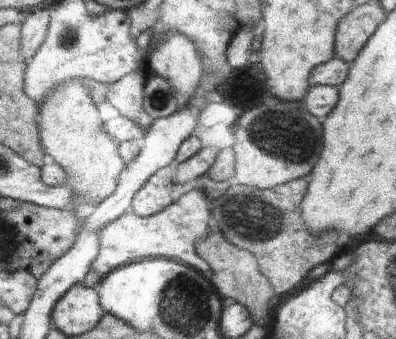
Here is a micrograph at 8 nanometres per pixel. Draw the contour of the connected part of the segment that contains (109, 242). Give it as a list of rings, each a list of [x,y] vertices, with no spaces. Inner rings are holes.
[[[193,191],[185,197],[181,197],[177,203],[169,205],[167,209],[159,211],[151,217],[139,217],[135,213],[125,213],[119,219],[104,225],[103,231],[99,233],[99,255],[91,269],[95,269],[101,277],[105,277],[109,271],[137,263],[139,257],[145,259],[145,255],[157,255],[163,259],[177,259],[201,273],[209,271],[209,265],[195,253],[195,239],[207,235],[207,223],[211,219],[209,203],[205,201],[201,191]]]

